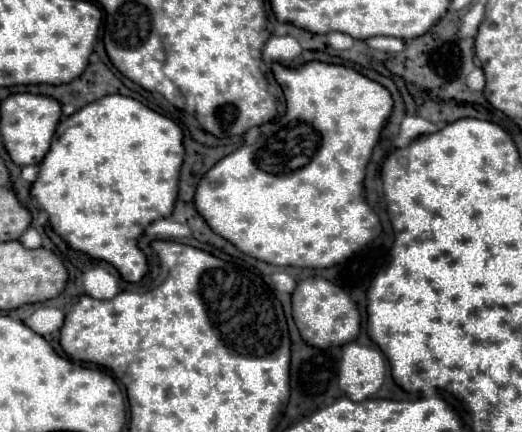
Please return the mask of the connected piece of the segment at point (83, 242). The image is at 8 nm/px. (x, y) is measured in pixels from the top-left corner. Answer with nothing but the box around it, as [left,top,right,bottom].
[31,94,183,282]

